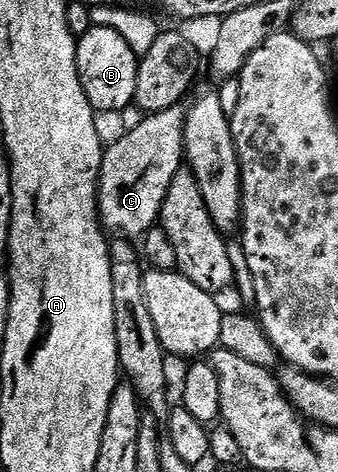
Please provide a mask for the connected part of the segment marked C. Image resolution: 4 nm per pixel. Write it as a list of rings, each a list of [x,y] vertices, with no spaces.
[[[180,107],[147,114],[125,137],[104,149],[97,179],[97,214],[109,234],[140,239],[159,222],[166,191],[182,167],[185,116]]]

